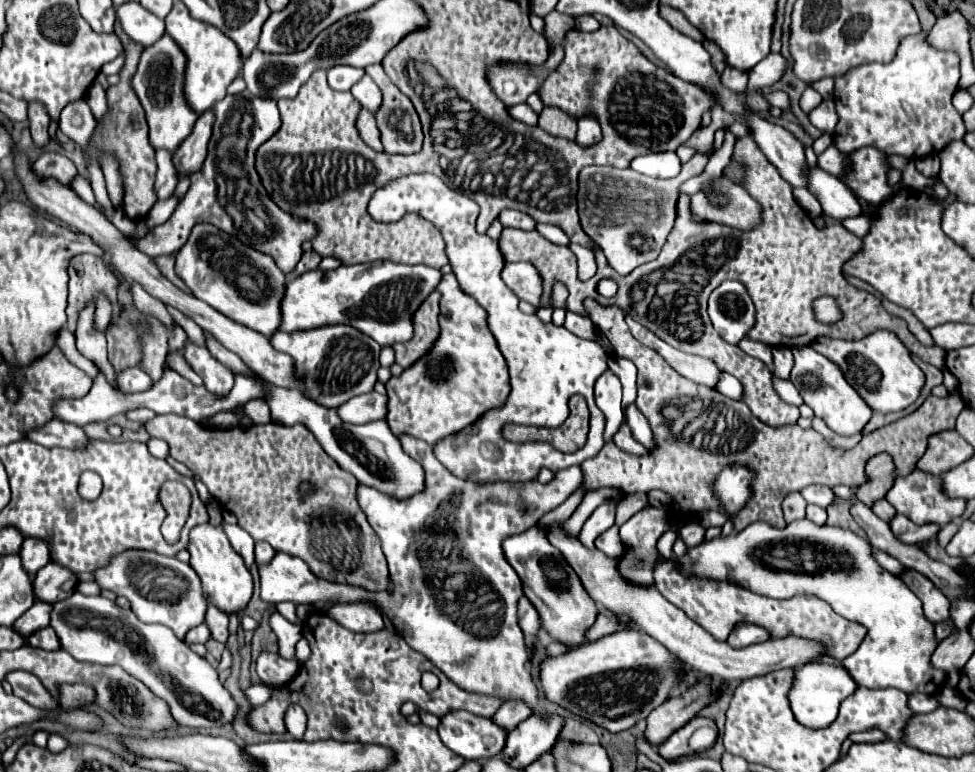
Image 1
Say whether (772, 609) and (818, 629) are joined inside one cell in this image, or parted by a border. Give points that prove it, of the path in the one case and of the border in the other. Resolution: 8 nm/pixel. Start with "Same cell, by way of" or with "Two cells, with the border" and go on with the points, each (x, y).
Same cell, by way of (793, 617)

